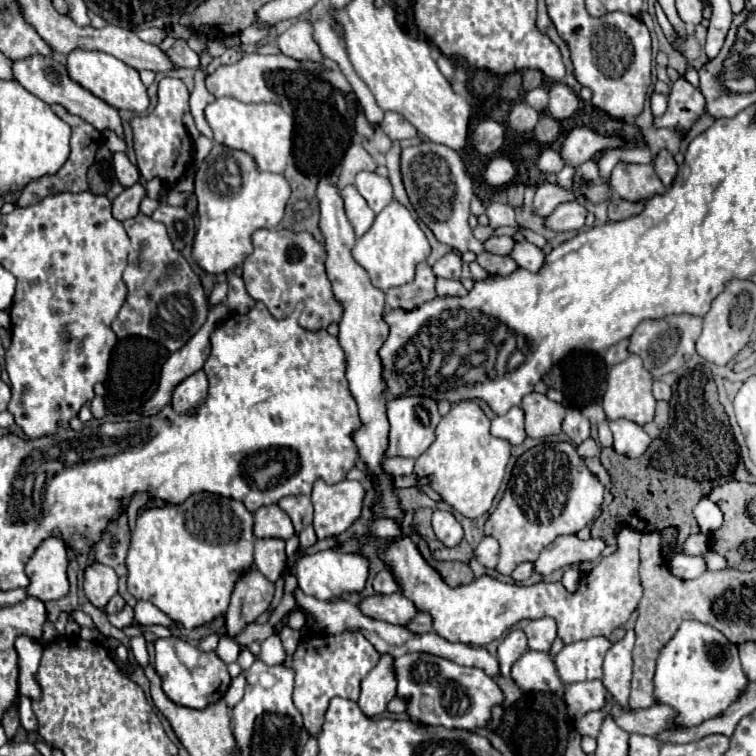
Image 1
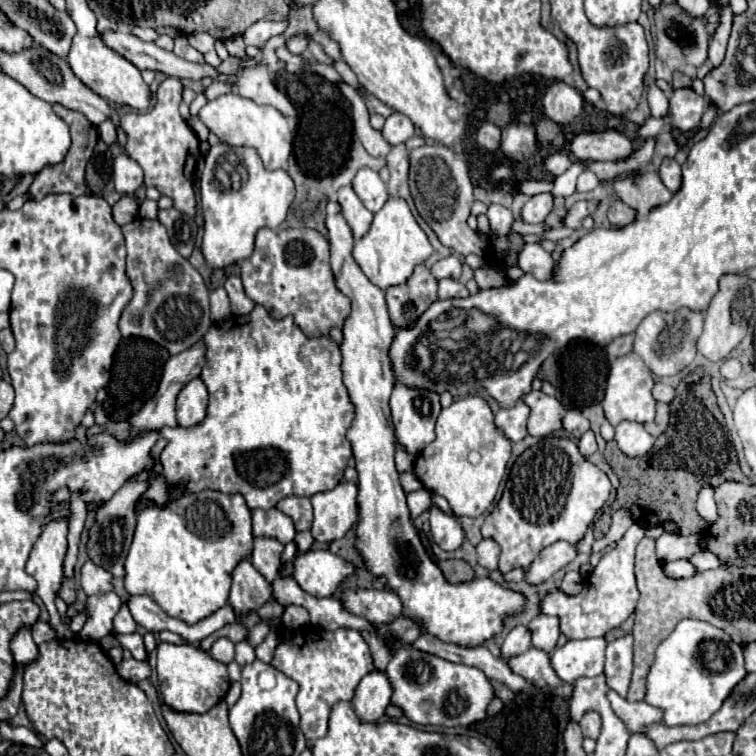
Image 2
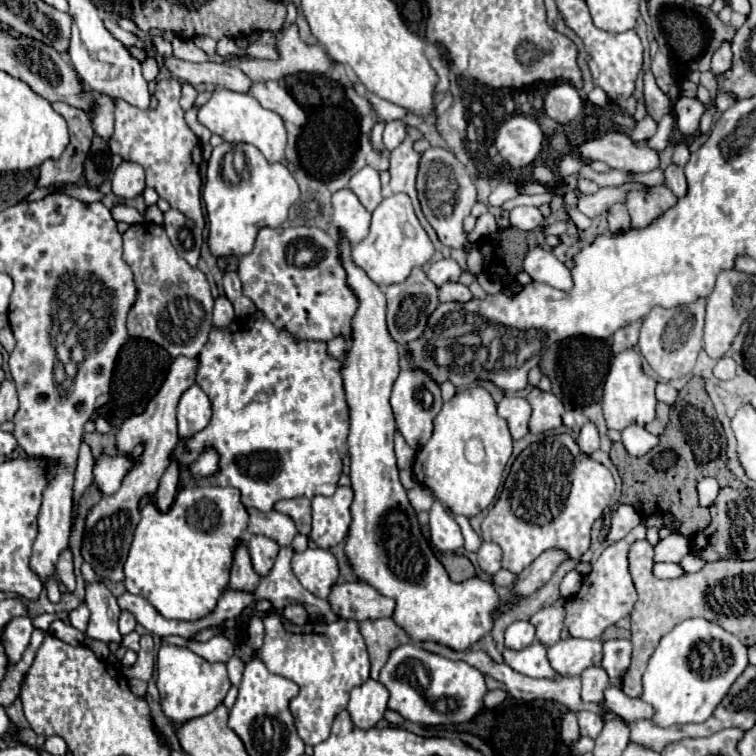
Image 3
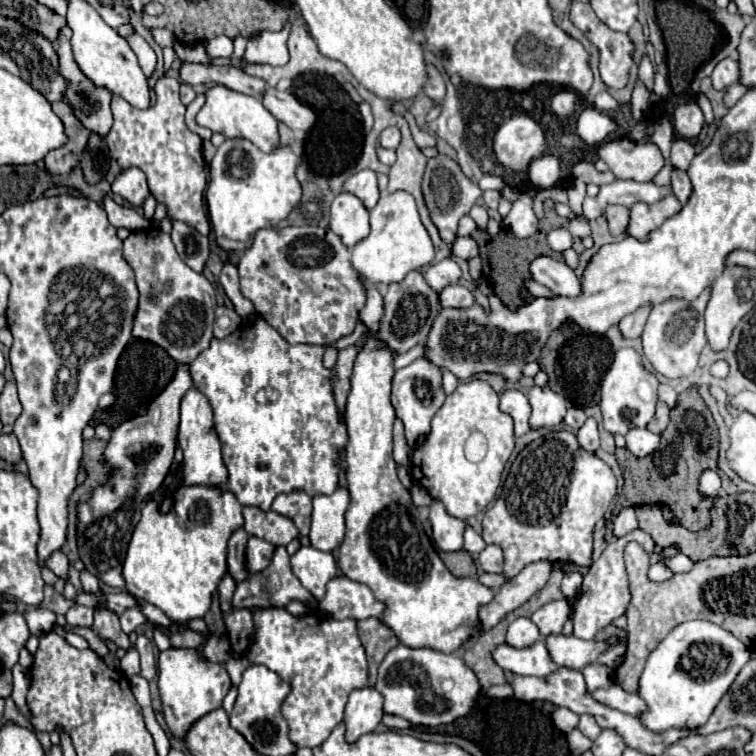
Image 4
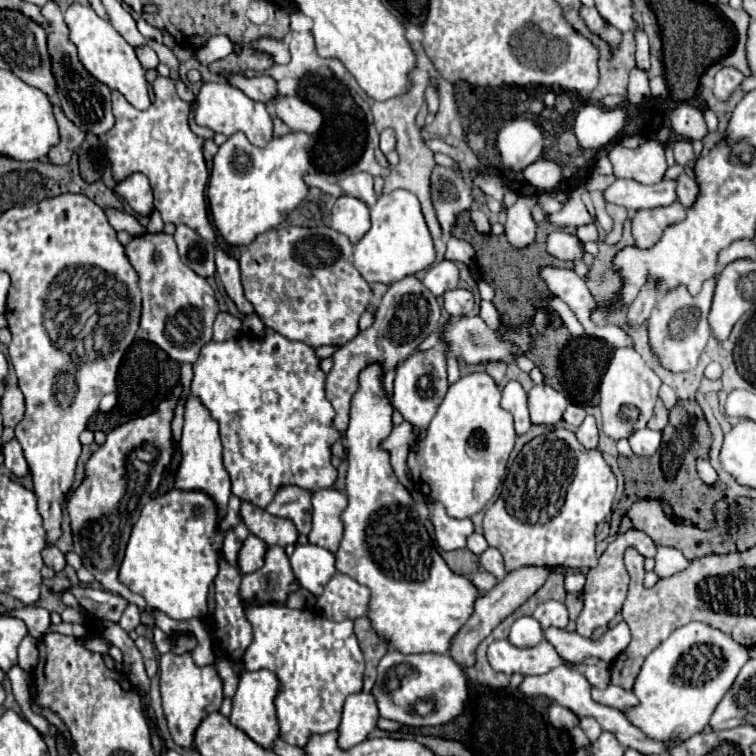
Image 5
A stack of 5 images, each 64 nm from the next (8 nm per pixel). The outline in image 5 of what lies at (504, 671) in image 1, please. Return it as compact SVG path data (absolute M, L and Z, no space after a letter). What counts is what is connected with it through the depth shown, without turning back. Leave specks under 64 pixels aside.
M522 616L518 618L512 628L510 628L510 636L508 640L518 646L518 648L528 648L528 646L536 646L540 640L544 638L540 624L532 618L532 616Z

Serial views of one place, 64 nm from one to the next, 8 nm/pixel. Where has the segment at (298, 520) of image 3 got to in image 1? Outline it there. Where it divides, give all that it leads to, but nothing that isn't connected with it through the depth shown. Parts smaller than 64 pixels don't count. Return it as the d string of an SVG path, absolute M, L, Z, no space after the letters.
M284 496L278 506L290 516L296 532L302 532L308 524L312 524L312 502L308 496Z

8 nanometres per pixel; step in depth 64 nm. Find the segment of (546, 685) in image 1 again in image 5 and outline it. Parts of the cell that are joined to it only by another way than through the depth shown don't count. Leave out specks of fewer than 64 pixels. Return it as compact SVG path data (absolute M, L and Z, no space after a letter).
M494 640L488 646L488 662L494 670L504 674L546 674L562 664L556 650L542 640L532 648L516 648L508 640Z

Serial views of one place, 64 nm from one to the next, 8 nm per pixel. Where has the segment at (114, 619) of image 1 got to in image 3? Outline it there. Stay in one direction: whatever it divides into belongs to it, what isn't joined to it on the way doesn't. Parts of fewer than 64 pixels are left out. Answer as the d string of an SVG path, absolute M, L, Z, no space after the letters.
M124 610L120 614L120 622L118 624L120 624L120 634L130 634L136 628L136 620L134 620L132 614L128 614L128 610Z

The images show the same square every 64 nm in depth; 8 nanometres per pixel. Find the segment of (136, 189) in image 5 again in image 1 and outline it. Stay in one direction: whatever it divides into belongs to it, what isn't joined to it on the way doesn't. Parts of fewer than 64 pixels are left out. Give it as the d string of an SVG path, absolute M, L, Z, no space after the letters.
M116 152L114 154L114 172L116 172L116 178L122 186L132 186L138 182L138 170L136 166L128 160L128 156L124 152Z

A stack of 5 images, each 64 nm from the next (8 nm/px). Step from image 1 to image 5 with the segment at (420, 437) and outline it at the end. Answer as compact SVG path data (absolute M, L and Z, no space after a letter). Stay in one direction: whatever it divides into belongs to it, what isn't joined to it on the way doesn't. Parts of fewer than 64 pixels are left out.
M426 350L412 354L398 366L394 378L392 406L404 416L406 422L412 424L416 436L424 432L424 426L428 426L428 422L436 414L440 402L444 400L444 394L446 394L446 354L442 350Z

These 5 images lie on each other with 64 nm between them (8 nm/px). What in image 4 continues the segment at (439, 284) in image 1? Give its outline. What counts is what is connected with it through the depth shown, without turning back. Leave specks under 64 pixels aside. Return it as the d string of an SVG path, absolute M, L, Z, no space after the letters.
M460 284L456 286L446 286L442 292L440 292L440 304L444 308L468 308L472 306L476 300L472 296L472 292Z

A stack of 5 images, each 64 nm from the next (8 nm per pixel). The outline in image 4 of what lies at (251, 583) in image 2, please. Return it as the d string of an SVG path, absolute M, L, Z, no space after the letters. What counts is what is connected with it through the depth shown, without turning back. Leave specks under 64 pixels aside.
M244 528L236 530L228 542L228 572L236 580L236 584L244 582L244 578L250 578L248 566L244 566L244 550L246 550L248 534Z

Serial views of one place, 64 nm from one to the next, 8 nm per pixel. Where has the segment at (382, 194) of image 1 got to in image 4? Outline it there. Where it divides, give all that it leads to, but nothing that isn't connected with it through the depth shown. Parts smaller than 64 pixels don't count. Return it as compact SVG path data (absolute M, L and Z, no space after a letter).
M360 170L352 178L348 178L348 182L344 184L344 190L356 194L368 210L372 210L376 206L378 198L380 198L378 180L376 180L376 172L374 170Z

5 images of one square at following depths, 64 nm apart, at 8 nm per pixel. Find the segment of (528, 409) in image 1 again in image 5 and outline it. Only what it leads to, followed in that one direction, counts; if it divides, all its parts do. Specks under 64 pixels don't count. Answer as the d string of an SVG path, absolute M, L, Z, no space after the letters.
M540 384L528 392L528 408L532 424L548 424L554 426L562 420L567 406L570 403L568 396L556 392L552 386Z

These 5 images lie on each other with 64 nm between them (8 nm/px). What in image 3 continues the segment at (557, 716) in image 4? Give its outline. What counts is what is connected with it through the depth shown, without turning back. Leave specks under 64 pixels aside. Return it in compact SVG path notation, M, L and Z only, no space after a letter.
M568 712L562 722L562 738L568 746L576 744L580 740L580 728L578 728L578 718L574 712Z

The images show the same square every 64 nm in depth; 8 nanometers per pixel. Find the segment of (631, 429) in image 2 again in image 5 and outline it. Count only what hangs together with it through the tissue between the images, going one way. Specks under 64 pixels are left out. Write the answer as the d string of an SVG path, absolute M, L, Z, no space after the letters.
M642 428L642 430L632 432L632 436L628 438L628 442L630 442L632 452L636 456L642 456L644 458L644 456L652 456L658 450L660 438L662 438L660 432L654 432L650 428Z

